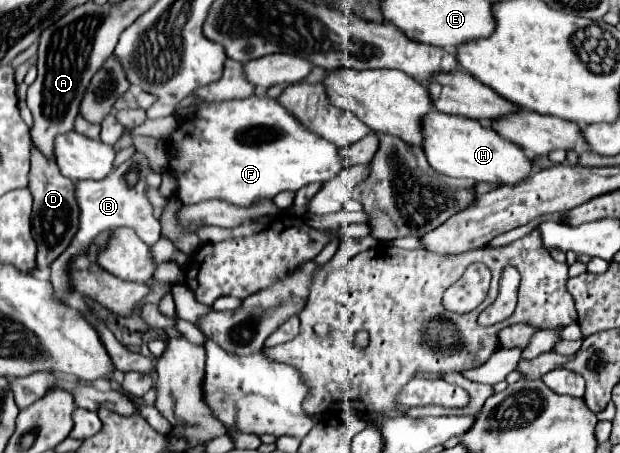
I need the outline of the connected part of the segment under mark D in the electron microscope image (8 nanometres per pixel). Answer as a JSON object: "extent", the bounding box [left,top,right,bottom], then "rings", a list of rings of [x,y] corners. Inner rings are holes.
{"extent":[29,146,79,268],"rings":[[[31,146],[31,172],[29,190],[33,194],[33,214],[31,214],[31,234],[37,242],[37,268],[49,266],[57,260],[63,250],[71,244],[79,228],[79,206],[75,200],[75,182],[65,178],[57,164],[49,160],[41,150]]]}

